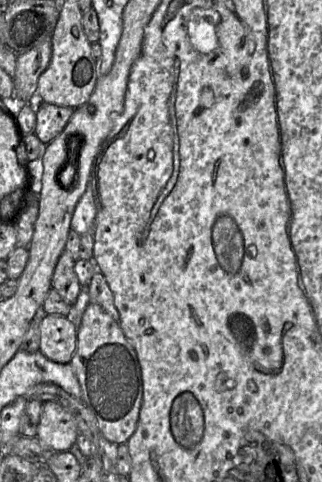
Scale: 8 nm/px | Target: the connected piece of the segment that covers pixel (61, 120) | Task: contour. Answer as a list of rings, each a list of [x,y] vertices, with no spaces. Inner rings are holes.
[[[35,100],[35,135],[43,144],[50,143],[65,128],[74,109]]]

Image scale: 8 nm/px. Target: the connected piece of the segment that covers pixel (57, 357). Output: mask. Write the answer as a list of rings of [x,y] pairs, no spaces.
[[[46,314],[40,321],[39,351],[51,361],[69,363],[77,348],[77,330],[67,316]]]

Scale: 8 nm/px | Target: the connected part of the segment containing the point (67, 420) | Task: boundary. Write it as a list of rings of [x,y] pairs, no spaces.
[[[54,401],[43,403],[37,438],[46,448],[55,452],[74,450],[78,434],[77,423],[69,411]]]

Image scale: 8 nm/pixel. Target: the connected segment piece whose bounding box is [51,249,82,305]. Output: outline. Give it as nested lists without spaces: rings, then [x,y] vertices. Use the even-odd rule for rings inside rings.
[[[64,249],[55,266],[51,287],[69,304],[73,305],[80,291],[81,285],[74,270],[75,260]]]

